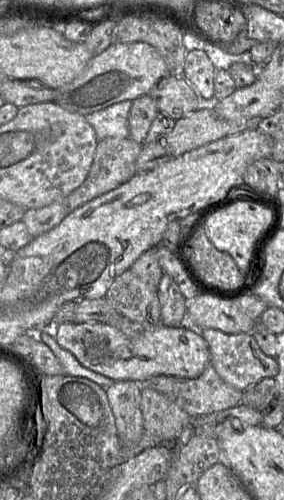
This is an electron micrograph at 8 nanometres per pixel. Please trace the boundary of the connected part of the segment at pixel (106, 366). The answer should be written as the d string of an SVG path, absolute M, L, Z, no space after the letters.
M69 321L58 326L56 340L83 366L114 381L144 382L156 375L192 379L201 375L210 364L208 345L201 331L193 326L169 327L160 324L139 337L129 337L109 324Z

